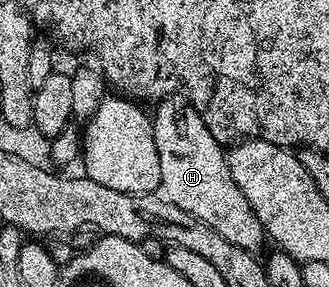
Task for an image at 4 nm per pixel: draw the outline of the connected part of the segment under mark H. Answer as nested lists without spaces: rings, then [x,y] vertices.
[[[185,96],[163,97],[157,109],[158,114],[154,113],[152,120],[156,154],[160,161],[160,189],[166,200],[186,209],[188,215],[208,223],[208,227],[224,235],[228,243],[258,251],[262,240],[266,241],[268,236],[243,191],[232,179],[223,142],[216,140],[212,131],[208,131],[201,112],[189,104]]]

